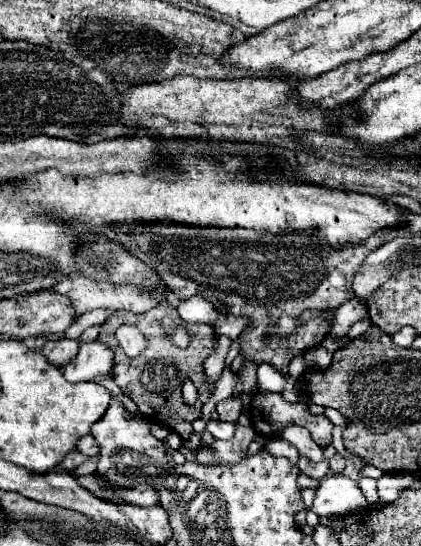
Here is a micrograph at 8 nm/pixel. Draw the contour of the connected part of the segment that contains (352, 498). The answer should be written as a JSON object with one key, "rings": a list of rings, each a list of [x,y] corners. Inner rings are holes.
{"rings":[[[329,475],[321,479],[321,485],[317,489],[313,511],[321,517],[325,515],[343,515],[343,513],[355,513],[365,511],[367,499],[361,493],[361,487],[357,481],[345,475]]]}

